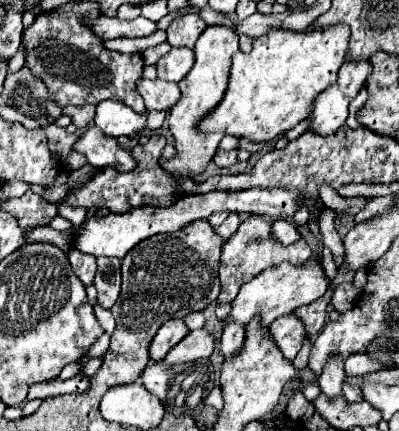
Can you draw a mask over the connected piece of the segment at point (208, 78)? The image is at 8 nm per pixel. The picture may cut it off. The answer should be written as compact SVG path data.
M208 26L196 46L194 46L194 54L196 54L196 62L188 74L188 78L180 80L178 86L182 90L180 100L170 108L170 132L176 138L176 156L168 162L160 160L164 170L172 170L184 176L194 176L198 172L202 172L208 162L212 160L218 142L222 140L222 136L204 136L196 130L196 124L202 120L202 116L206 116L224 96L226 84L228 84L228 72L230 72L230 58L232 54L238 50L238 34L232 32L230 28L224 26Z

